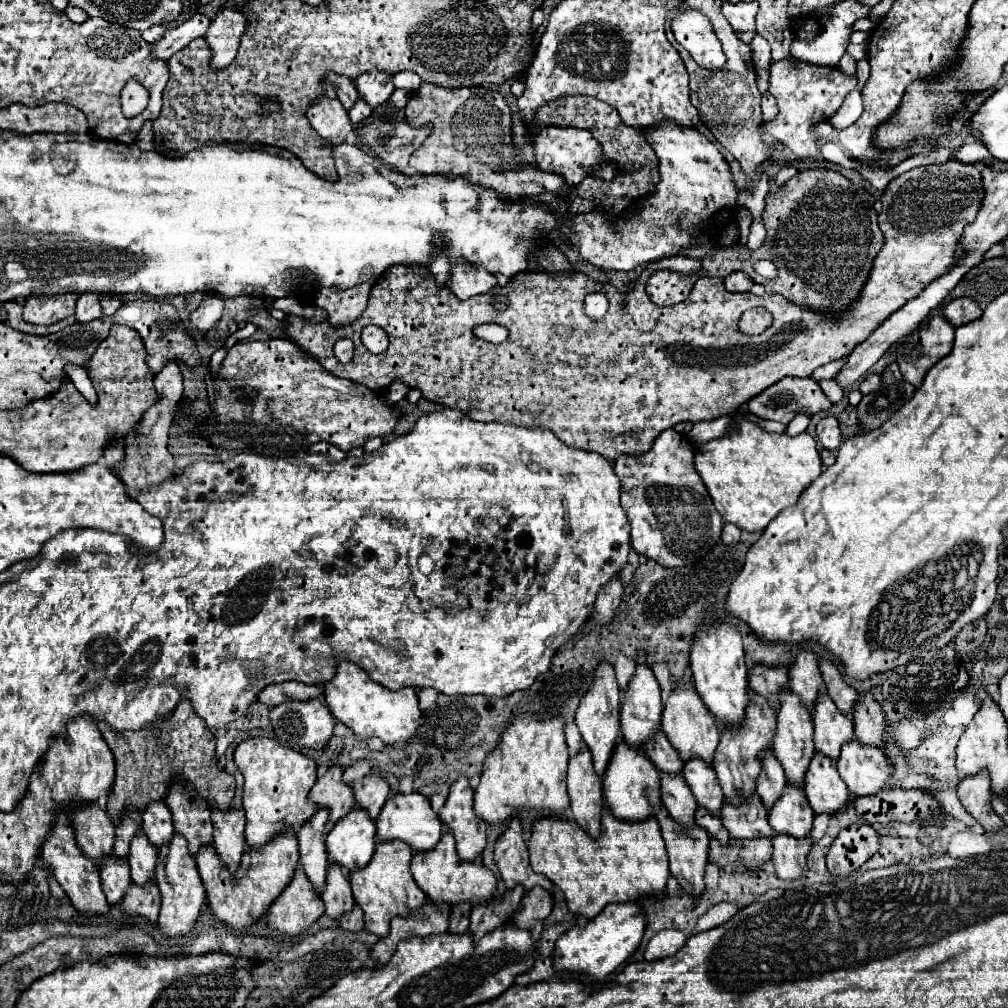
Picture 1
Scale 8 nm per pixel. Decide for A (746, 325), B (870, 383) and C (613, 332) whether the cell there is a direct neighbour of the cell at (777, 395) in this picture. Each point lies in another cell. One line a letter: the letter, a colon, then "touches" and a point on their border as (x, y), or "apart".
A: apart
B: apart
C: touches (773, 384)

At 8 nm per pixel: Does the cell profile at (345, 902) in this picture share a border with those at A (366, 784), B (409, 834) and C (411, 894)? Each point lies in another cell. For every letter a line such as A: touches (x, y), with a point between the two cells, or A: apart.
A: apart
B: apart
C: touches (351, 890)

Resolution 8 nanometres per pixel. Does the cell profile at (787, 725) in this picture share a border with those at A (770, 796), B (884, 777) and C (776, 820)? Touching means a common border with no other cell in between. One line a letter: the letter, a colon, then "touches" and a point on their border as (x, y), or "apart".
A: touches (781, 765)
B: apart
C: touches (794, 786)

